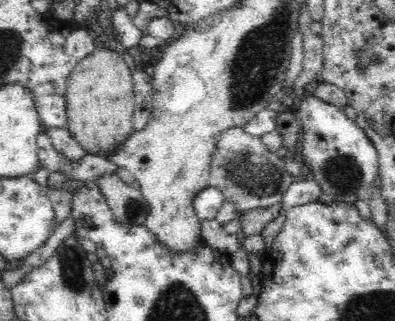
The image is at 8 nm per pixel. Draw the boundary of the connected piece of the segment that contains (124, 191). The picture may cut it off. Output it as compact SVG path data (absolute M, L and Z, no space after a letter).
M117 174L102 175L96 183L113 212L114 220L132 226L144 224L150 207L136 185L127 185Z

